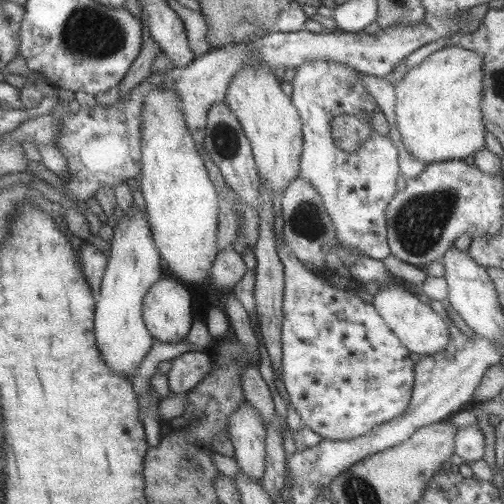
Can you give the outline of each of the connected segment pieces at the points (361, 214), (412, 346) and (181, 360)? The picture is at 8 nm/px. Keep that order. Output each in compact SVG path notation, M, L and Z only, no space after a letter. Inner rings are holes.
M308 60L297 68L292 82L292 102L298 110L303 125L303 153L298 176L307 180L322 195L328 214L336 227L339 243L348 253L356 253L360 257L369 257L384 261L391 255L387 241L386 207L397 193L396 182L402 175L398 167L398 149L389 136L382 137L374 129L365 143L352 153L340 150L332 141L331 121L339 115L360 116L372 121L373 113L378 107L374 97L368 93L362 81L358 79L358 72L344 64L336 64L331 60Z
M405 283L385 286L374 293L374 308L378 314L386 321L392 332L401 339L401 343L414 354L422 356L433 356L437 352L442 352L450 342L448 325L446 321L432 310L430 305L422 302L417 295L413 293L410 286Z
M188 351L173 358L172 369L167 375L169 396L187 394L207 376L212 365L207 351Z

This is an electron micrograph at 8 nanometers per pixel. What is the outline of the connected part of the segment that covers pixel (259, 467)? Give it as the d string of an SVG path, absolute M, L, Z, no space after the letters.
M243 400L239 409L231 413L228 421L228 438L231 438L236 453L234 458L242 469L242 473L248 474L252 481L261 481L266 469L267 428L262 417L255 406Z

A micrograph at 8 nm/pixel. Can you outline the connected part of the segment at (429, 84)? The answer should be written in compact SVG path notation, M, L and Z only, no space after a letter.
M460 46L442 48L419 65L412 66L396 86L397 128L407 151L426 164L451 160L463 160L484 148L487 128L484 125L481 107L484 94L484 56L464 50Z

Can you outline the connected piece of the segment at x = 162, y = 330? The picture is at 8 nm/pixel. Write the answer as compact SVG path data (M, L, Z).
M165 273L146 293L143 302L143 317L150 334L160 343L178 342L184 340L190 332L196 311L192 310L192 296L186 287L177 278Z

